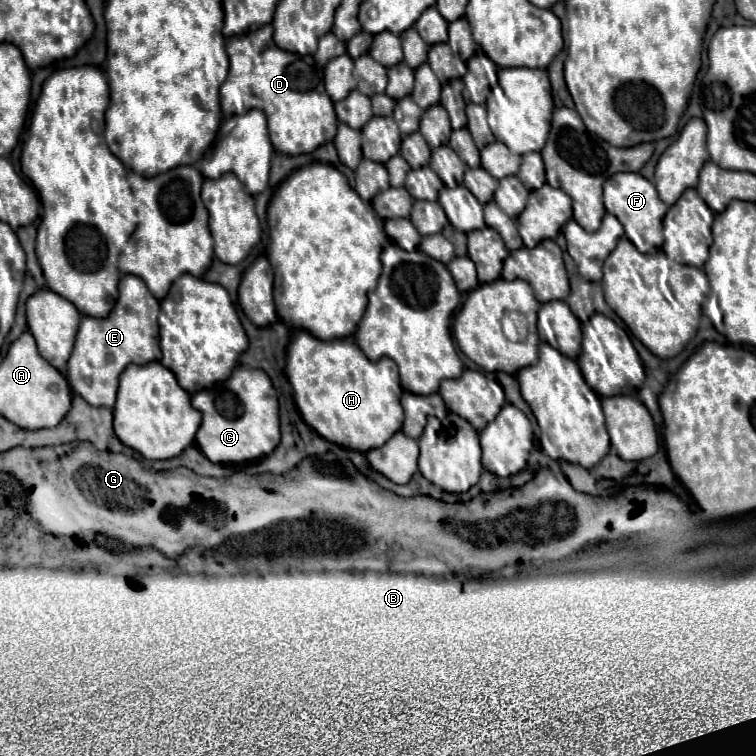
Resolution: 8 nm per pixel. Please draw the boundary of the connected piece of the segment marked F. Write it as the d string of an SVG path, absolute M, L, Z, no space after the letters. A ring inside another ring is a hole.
M618 173L606 179L604 183L604 207L608 213L616 215L624 225L626 237L641 253L654 253L662 247L662 219L668 211L668 205L660 201L654 183L644 179L640 173Z

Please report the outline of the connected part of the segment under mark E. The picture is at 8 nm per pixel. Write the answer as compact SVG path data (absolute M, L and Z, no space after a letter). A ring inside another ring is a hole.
M124 275L120 279L118 291L120 291L118 303L114 305L114 311L110 311L108 317L98 319L98 317L82 315L80 329L78 329L78 335L76 335L76 343L74 343L72 355L68 359L66 379L72 387L72 393L80 395L92 407L104 407L104 405L108 409L114 407L116 393L118 393L118 375L128 365L132 365L132 363L146 365L146 363L152 363L152 361L160 361L160 357L162 357L160 347L158 347L158 311L160 311L160 307L158 307L156 297L148 291L146 283L136 275Z

